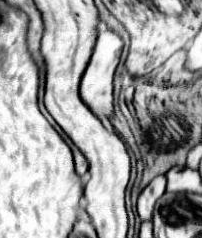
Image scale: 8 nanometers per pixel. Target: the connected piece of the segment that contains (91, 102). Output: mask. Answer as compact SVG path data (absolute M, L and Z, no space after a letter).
M104 22L98 24L96 44L90 64L80 82L80 96L88 108L104 122L112 116L112 78L120 62L122 38Z

